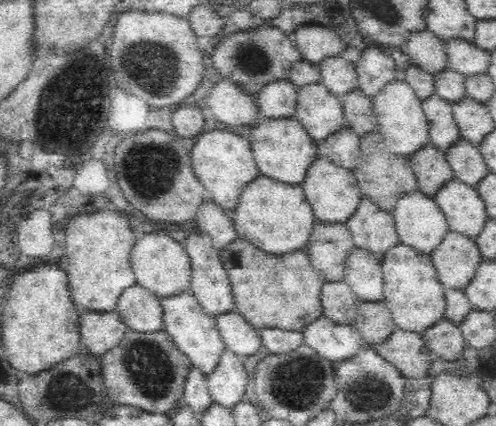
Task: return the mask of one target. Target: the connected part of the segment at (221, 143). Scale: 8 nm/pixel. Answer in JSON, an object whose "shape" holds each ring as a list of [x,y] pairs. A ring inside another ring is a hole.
{"shape":[[[219,129],[206,130],[198,135],[198,140],[193,144],[190,153],[190,167],[207,190],[207,199],[227,211],[233,210],[238,204],[243,186],[260,175],[246,138]]]}

